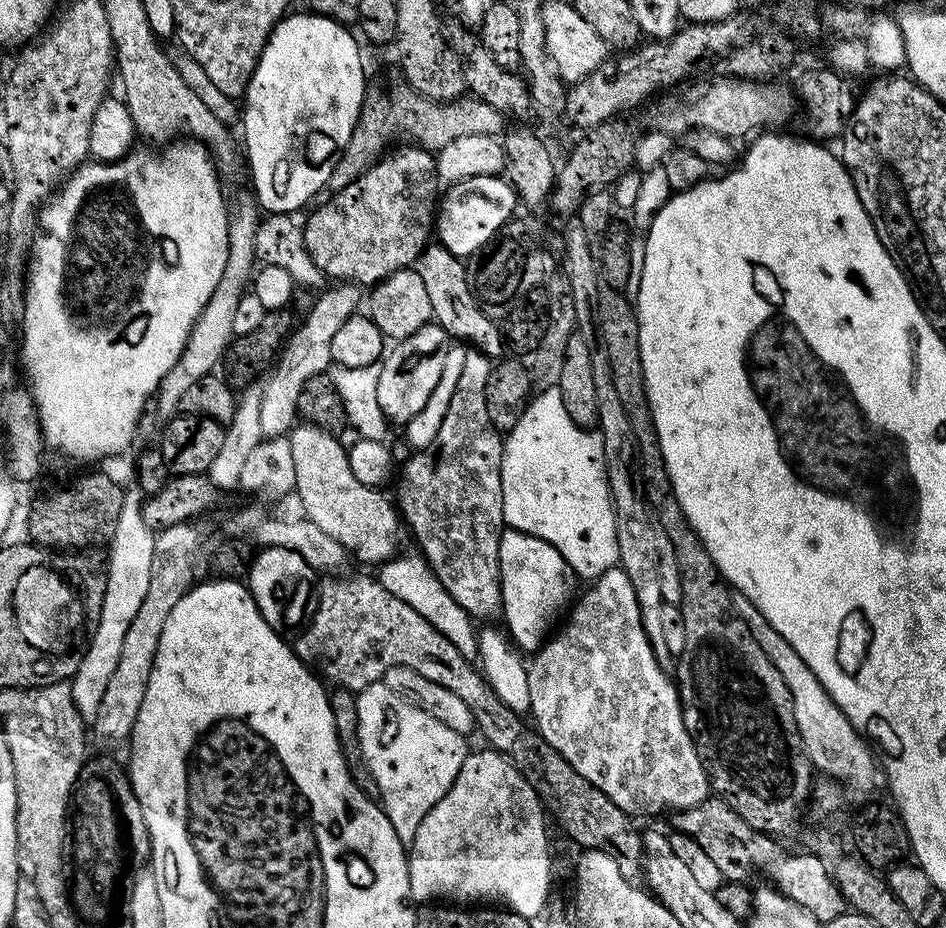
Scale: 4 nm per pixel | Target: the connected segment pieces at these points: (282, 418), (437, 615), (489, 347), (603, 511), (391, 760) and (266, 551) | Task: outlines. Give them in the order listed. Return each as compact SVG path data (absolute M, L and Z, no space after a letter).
M336 284L321 291L308 316L302 324L287 337L273 367L270 380L265 387L260 407L260 428L263 437L272 439L287 435L298 418L297 400L302 387L312 377L323 375L332 364L330 358L331 341L335 333L357 311L359 289L355 285Z
M400 559L386 560L379 565L378 579L380 585L386 590L390 590L390 594L394 594L402 602L406 602L407 605L410 605L416 612L420 613L424 619L429 621L448 641L458 648L458 652L463 657L467 660L475 661L479 657L476 640L478 634L476 626L473 626L475 623L468 612L450 598L449 592L440 582L435 580L423 559Z
M439 246L425 247L424 251L420 253L419 258L416 259L414 265L418 275L422 278L422 283L426 286L426 294L430 297L430 306L432 307L432 320L439 324L442 330L446 330L449 337L460 340L469 340L473 349L479 350L489 358L496 358L501 355L500 351L505 351L506 345L502 339L502 332L499 327L492 325L492 320L487 316L485 309L482 307L476 294L473 285L464 277L464 268L461 257L452 256L445 248Z
M553 386L537 391L529 399L522 418L518 418L518 426L514 426L511 432L507 433L504 440L504 457L502 458L502 510L504 511L505 525L511 531L525 532L550 542L550 546L554 546L554 550L558 550L558 554L562 554L562 558L566 558L566 562L581 581L595 581L602 573L617 567L620 558L618 554L618 534L616 533L616 522L614 520L612 492L608 488L608 469L604 467L604 445L595 431L581 428L580 425L572 421L570 414L566 414L566 406L562 402L559 387Z
M383 682L372 684L366 690L362 690L356 696L356 709L358 710L358 738L360 739L360 749L364 755L364 765L370 770L370 774L376 783L376 791L378 793L379 803L384 809L386 818L390 818L390 826L394 826L394 830L398 834L398 838L405 846L411 845L414 834L418 830L418 826L422 822L422 818L426 818L426 814L430 814L430 810L440 801L446 794L446 790L450 790L450 786L454 782L454 778L458 778L458 770L462 766L462 762L468 757L470 751L469 745L464 745L465 737L459 732L450 730L450 726L446 726L442 722L438 722L438 718L434 718L423 708L417 706L411 699L405 698L401 693L395 692L393 688L388 688Z
M261 547L250 561L246 587L251 592L264 621L275 632L289 634L288 632L292 631L295 633L309 619L310 609L314 604L312 577L313 570L300 554L290 549Z

